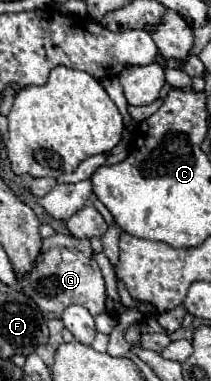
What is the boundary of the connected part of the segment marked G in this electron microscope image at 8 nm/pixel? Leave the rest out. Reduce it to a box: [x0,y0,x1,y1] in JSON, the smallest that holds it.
[17,233,105,319]

